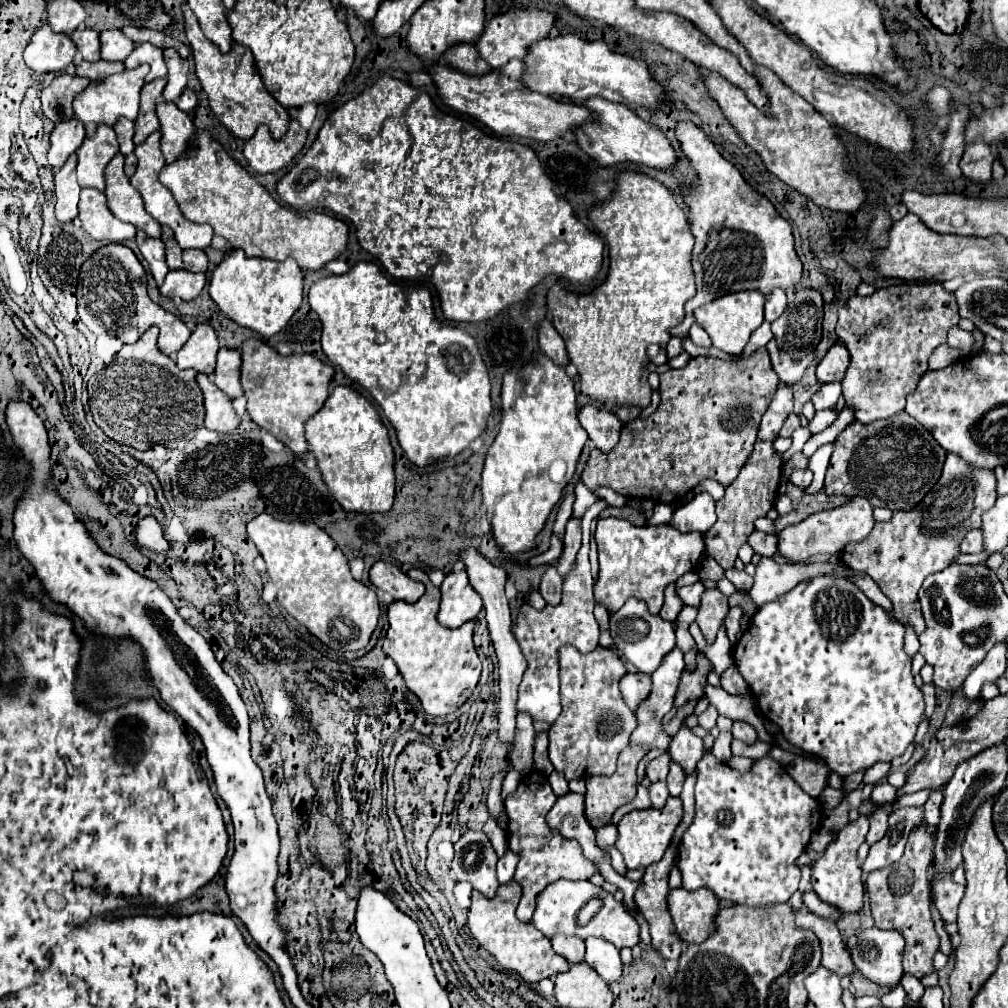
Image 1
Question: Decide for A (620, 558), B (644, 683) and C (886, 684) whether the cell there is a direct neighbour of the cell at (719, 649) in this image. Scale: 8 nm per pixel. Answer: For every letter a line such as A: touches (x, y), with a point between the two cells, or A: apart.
A: apart
B: apart
C: touches (732, 654)

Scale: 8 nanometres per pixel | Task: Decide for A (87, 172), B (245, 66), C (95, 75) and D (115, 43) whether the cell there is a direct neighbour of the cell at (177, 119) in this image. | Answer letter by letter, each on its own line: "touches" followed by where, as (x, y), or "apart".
A: apart
B: apart
C: apart
D: apart

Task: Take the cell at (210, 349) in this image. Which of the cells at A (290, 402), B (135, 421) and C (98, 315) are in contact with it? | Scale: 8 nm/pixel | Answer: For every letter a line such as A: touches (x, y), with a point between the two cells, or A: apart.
A: apart
B: touches (184, 369)
C: touches (187, 340)

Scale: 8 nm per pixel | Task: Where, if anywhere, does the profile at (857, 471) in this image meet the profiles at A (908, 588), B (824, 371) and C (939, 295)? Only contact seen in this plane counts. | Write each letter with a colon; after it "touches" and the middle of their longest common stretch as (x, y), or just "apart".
A: touches (927, 492)
B: apart
C: touches (879, 419)

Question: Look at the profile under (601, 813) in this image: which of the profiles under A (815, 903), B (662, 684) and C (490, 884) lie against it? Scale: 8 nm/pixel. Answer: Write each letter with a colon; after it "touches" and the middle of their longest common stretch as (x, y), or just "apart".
A: apart
B: touches (642, 744)
C: apart

